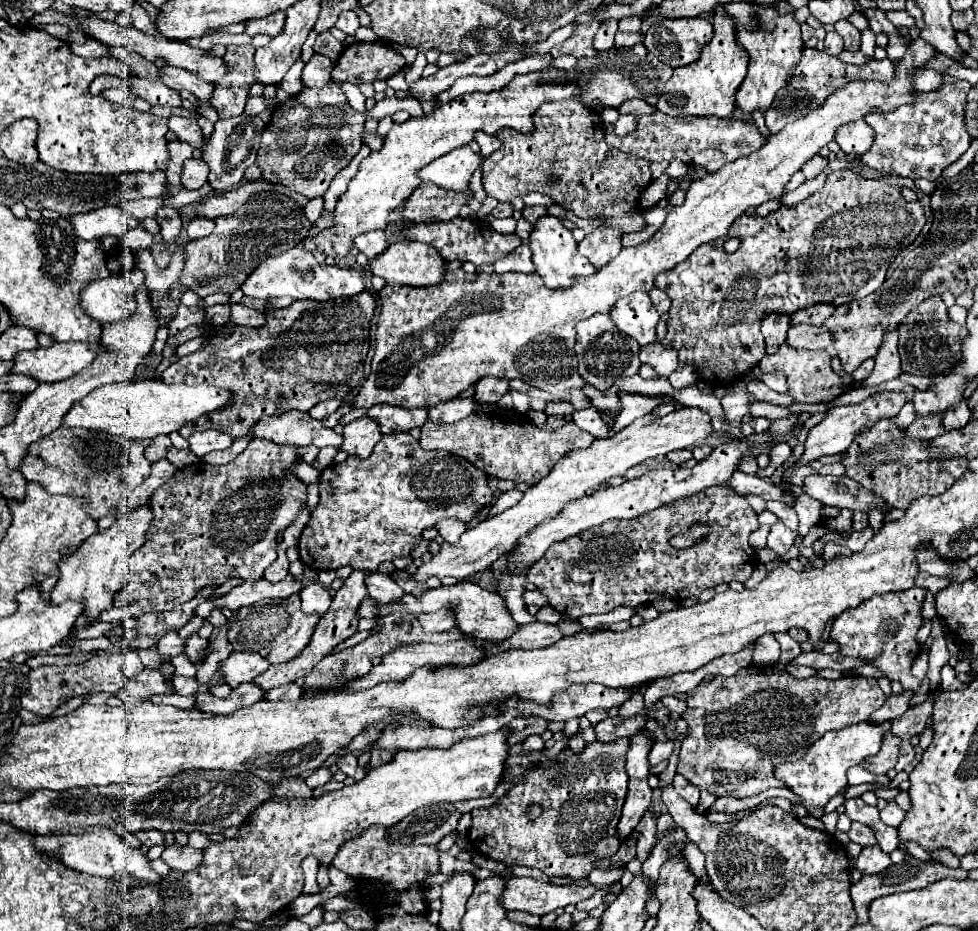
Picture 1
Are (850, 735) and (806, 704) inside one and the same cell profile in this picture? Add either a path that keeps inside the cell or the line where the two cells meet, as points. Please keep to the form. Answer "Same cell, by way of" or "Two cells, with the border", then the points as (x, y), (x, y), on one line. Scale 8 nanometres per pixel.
Two cells, with the border (793, 762), (801, 759), (806, 754), (806, 751), (819, 738), (823, 738), (829, 730), (841, 729), (849, 724), (864, 722), (869, 719)

